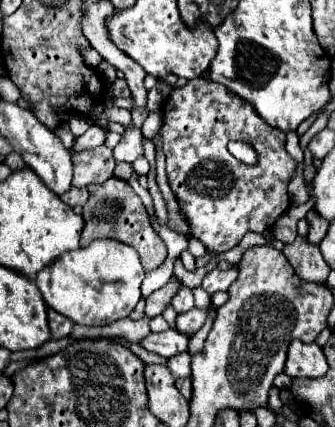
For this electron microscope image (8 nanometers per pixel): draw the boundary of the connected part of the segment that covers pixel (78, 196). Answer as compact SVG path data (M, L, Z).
M70 188L68 190L68 194L62 194L60 196L60 200L64 202L64 204L68 204L68 206L76 206L76 204L80 204L80 206L84 206L86 204L86 200L88 200L88 190L86 188Z

